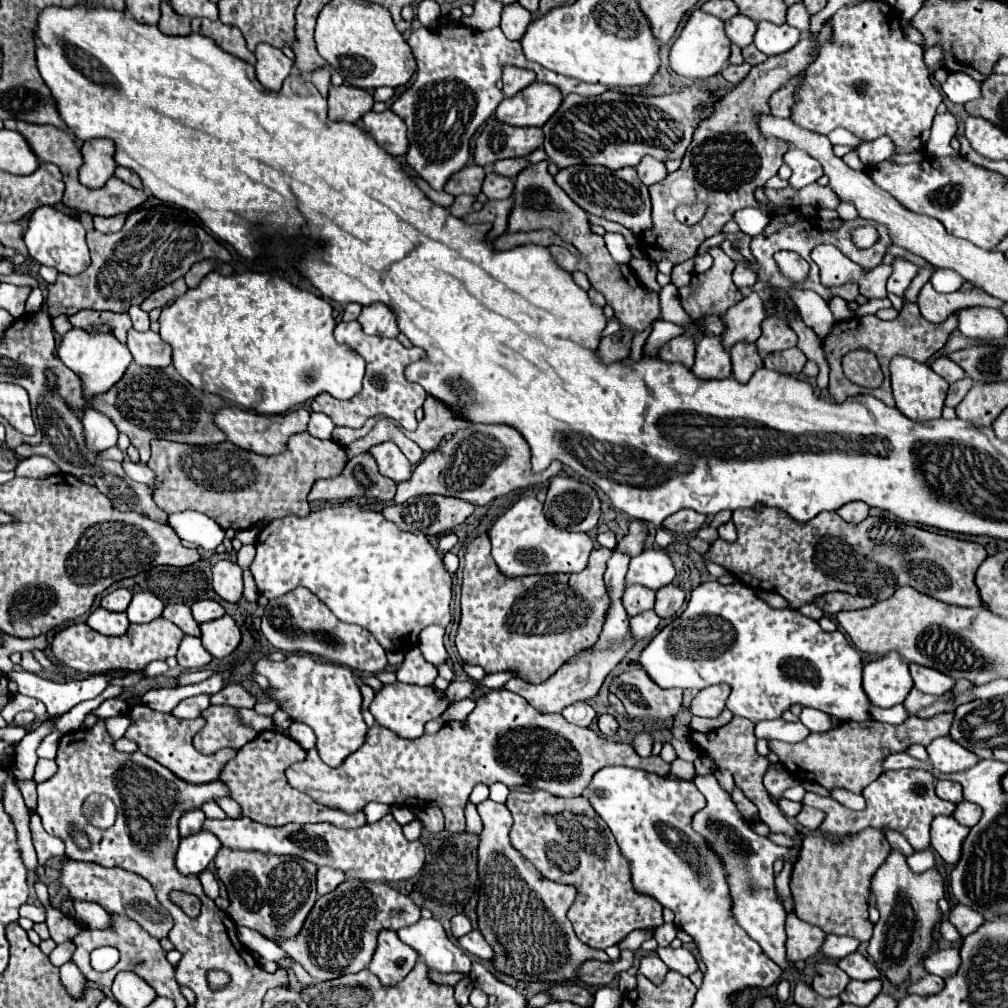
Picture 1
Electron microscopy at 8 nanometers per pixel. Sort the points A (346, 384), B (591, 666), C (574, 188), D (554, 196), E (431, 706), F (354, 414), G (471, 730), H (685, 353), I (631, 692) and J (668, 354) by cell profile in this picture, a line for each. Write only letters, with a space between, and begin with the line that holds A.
A
B
C
D
E
F
G
H J
I

